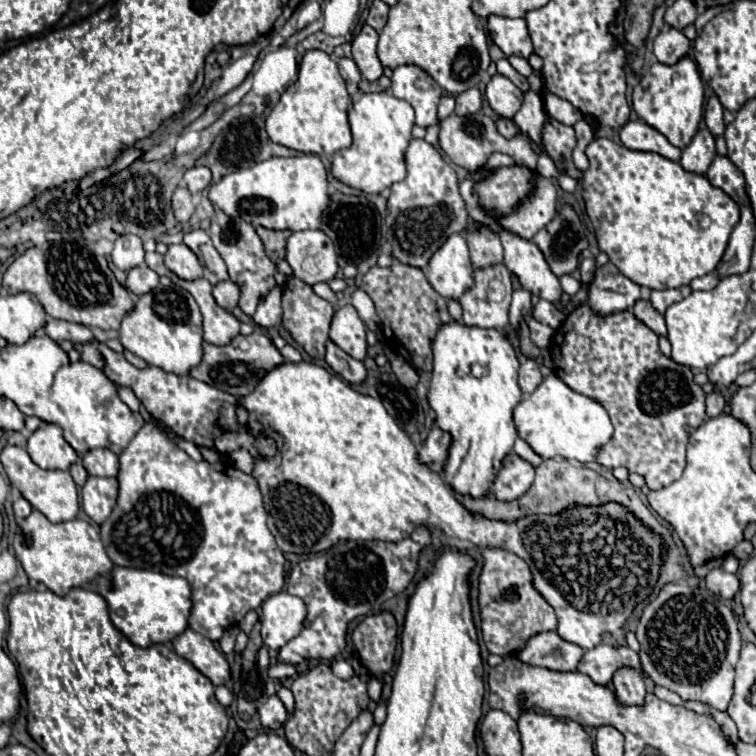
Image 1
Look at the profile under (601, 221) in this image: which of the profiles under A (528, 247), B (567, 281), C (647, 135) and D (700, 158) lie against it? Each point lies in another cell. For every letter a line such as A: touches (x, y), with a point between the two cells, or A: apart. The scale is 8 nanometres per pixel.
A: apart
B: apart
C: touches (648, 151)
D: touches (690, 171)

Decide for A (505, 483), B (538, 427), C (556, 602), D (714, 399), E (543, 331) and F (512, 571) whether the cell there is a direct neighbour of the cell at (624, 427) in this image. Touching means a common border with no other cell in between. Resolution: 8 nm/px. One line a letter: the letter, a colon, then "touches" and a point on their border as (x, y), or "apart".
A: apart
B: touches (593, 401)
C: apart
D: touches (704, 406)
E: touches (553, 340)
F: apart

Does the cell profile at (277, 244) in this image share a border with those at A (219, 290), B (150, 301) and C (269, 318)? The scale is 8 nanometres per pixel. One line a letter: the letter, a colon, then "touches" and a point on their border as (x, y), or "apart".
A: apart
B: apart
C: apart

